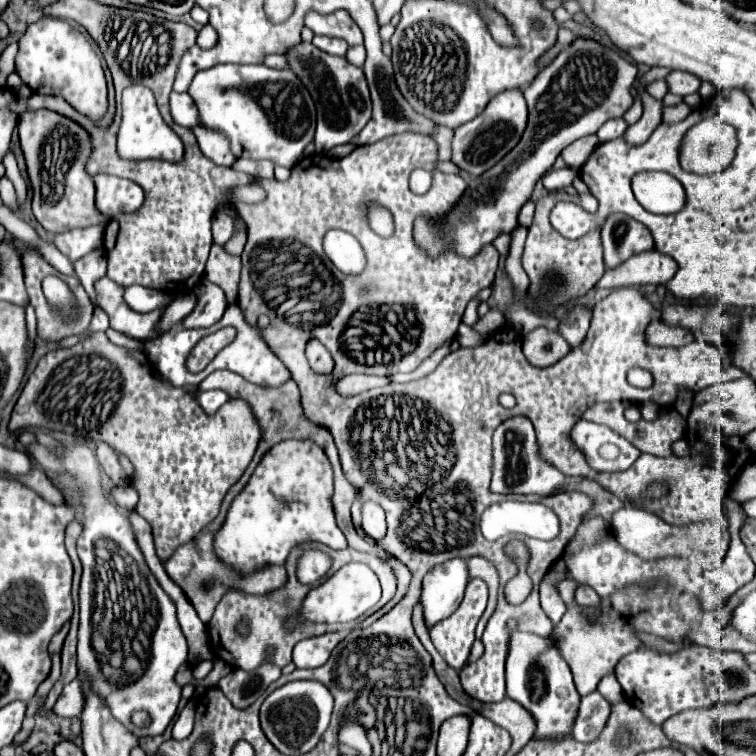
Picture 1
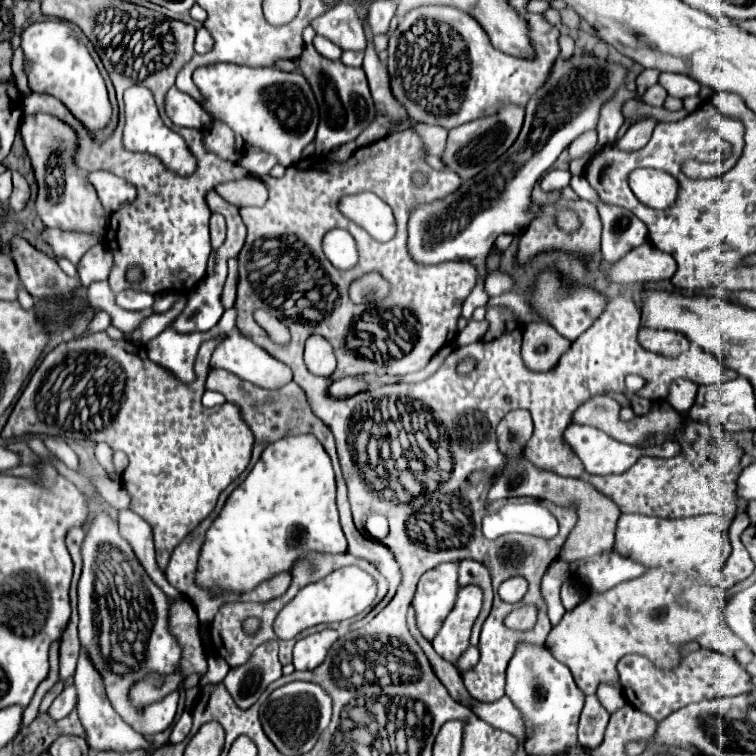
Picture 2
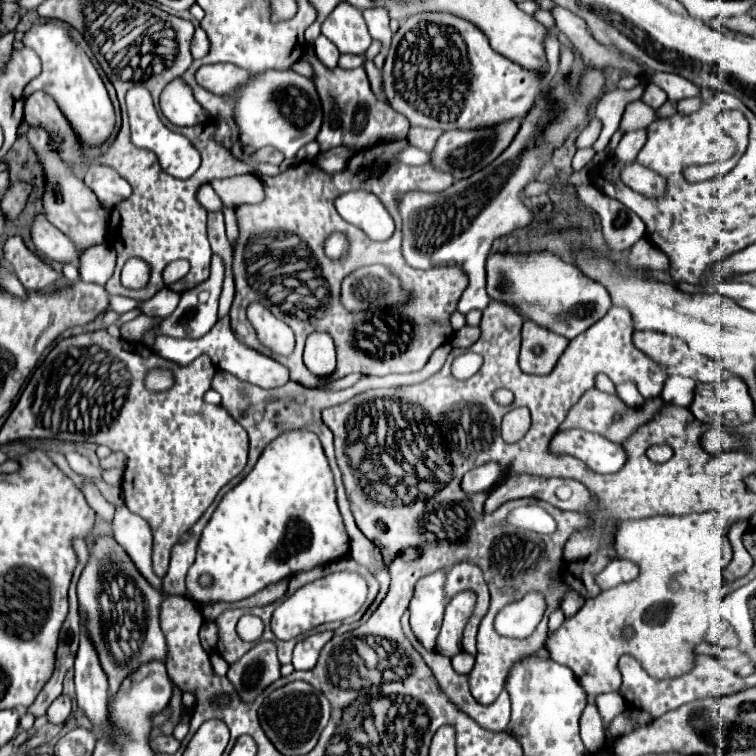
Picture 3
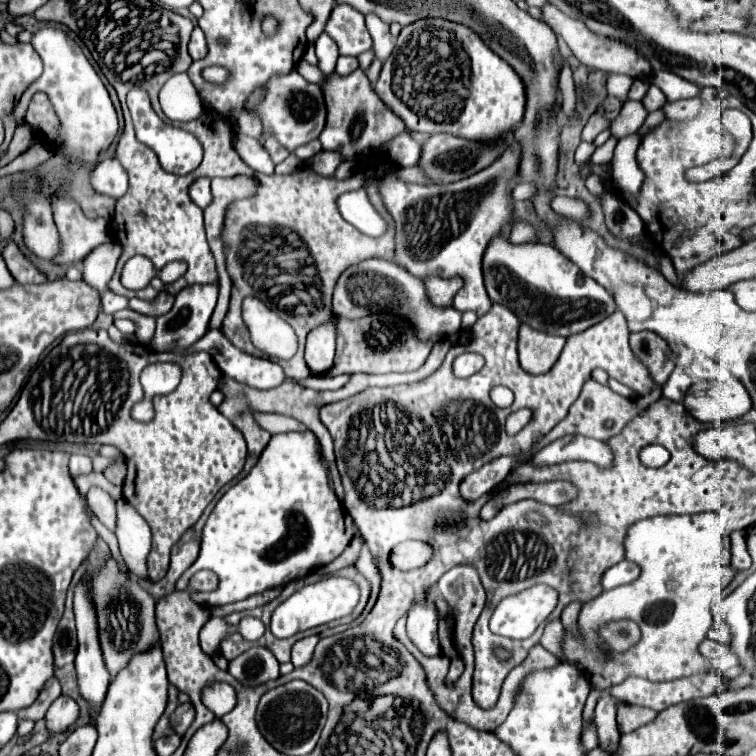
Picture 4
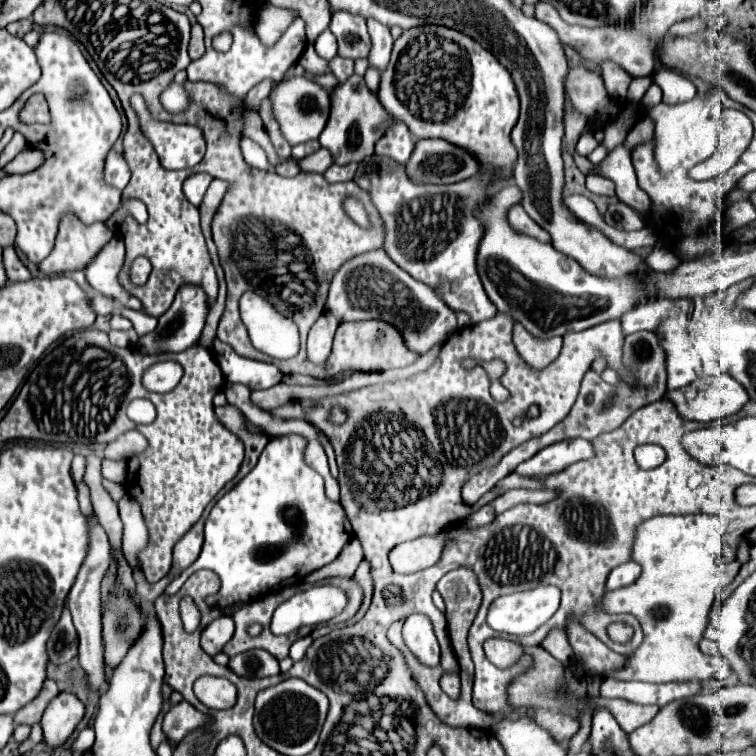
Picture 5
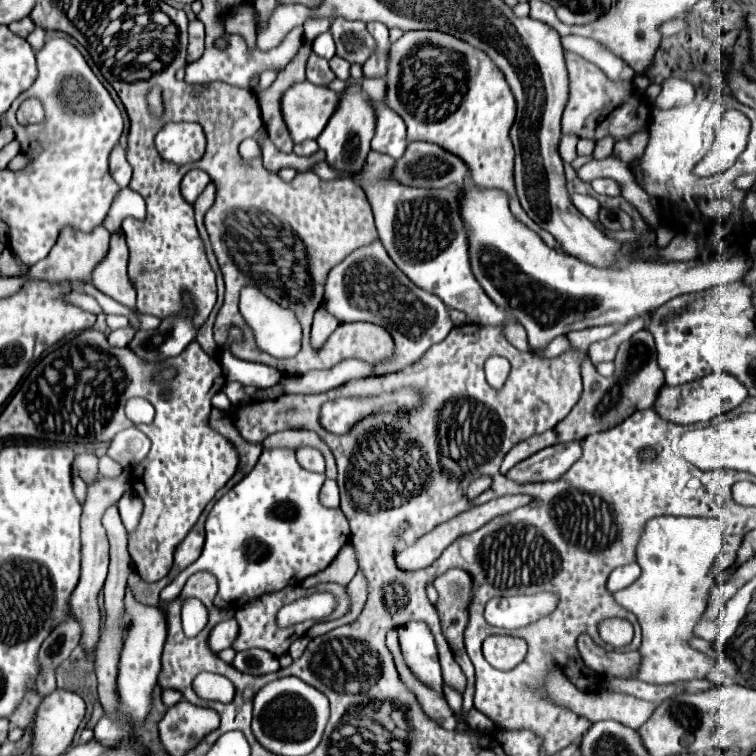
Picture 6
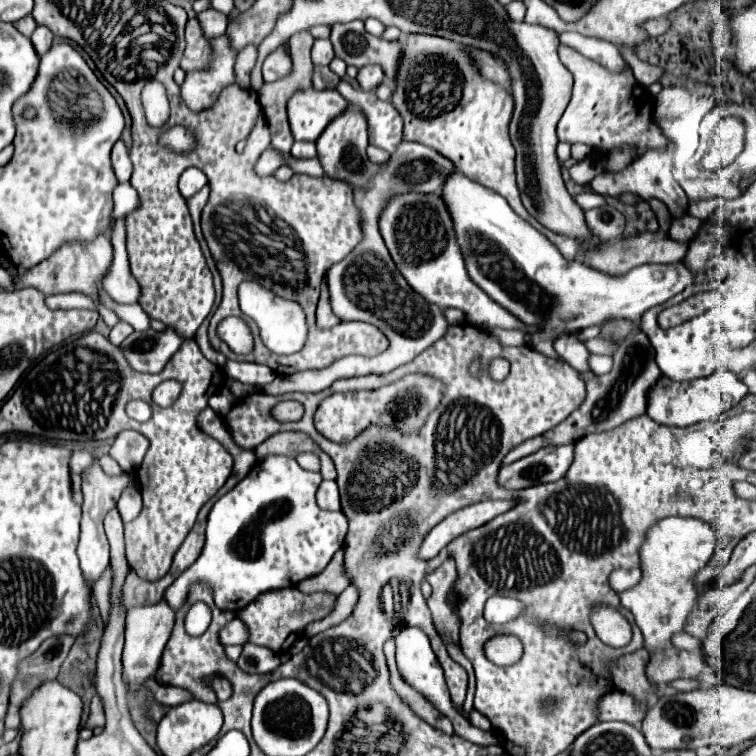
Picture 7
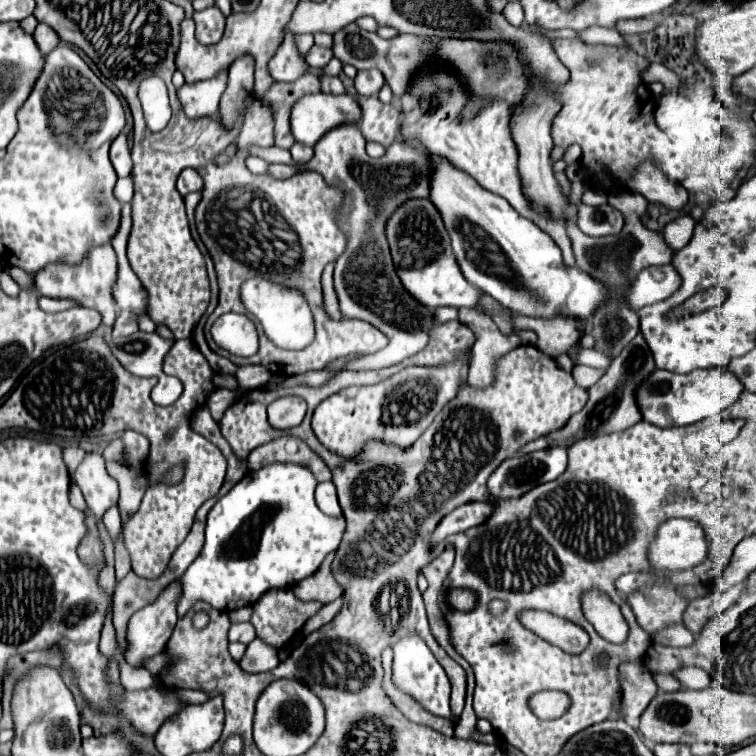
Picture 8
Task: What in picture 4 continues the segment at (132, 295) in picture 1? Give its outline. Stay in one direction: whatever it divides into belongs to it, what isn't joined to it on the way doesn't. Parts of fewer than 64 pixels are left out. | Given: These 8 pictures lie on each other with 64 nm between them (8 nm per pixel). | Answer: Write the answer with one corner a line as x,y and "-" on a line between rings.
104,292
100,294
100,302
102,302
102,312
104,314
114,314
122,308
128,308
128,300
124,296
118,296
114,292

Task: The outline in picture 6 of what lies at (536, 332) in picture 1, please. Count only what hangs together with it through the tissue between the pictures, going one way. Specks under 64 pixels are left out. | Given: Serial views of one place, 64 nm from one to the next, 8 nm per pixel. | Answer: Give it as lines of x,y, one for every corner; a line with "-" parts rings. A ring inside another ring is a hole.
508,322
508,324
504,326
504,334
506,334
506,340
508,340
512,346
516,346
518,350
530,350
526,332
524,332
524,328
522,328
518,322
512,322
512,324
-
558,336
548,344
548,348
544,352
538,352
540,356
546,356
546,358
552,358
552,356
560,356
564,352
570,352
570,340
566,336

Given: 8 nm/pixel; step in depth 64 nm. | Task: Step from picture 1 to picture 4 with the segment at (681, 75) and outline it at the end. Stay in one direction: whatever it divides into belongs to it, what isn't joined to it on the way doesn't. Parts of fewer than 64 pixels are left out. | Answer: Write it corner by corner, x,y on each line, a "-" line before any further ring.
654,72
652,76
652,84
656,84
664,94
666,94
666,100
668,102
676,102
676,100
684,100
684,98
694,98
698,96
700,88
672,72

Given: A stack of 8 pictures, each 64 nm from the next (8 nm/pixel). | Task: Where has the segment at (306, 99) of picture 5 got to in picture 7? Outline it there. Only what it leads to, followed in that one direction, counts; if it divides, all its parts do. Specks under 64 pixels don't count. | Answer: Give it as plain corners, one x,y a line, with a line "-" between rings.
298,90
288,102
288,120
294,140
316,142
324,128
346,112
348,106
338,90

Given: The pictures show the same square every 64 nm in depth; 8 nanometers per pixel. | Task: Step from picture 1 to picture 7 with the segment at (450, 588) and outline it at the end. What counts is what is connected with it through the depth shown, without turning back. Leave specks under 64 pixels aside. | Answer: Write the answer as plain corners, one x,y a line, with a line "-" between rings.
402,628
402,632
396,636
396,664
398,664
398,672
402,676
402,680
406,684
410,684
416,692
420,692
440,714
448,716
450,722
454,724
454,732
474,744
498,744
498,738
494,732
484,732
480,728
474,728
468,720
464,720
460,716
460,712
452,706
452,702
448,700
448,686
444,680
444,672
440,662
436,660
436,654
430,648
430,640
428,636
424,636
424,632
420,632
420,628

